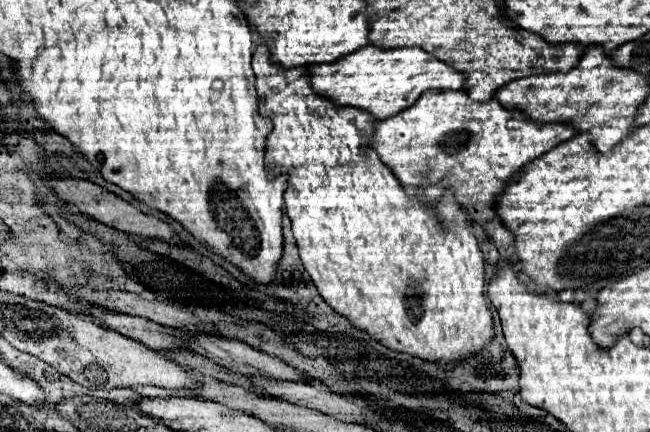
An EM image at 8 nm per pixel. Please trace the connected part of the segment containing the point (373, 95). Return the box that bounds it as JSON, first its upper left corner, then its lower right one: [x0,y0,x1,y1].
[312,44,466,120]

